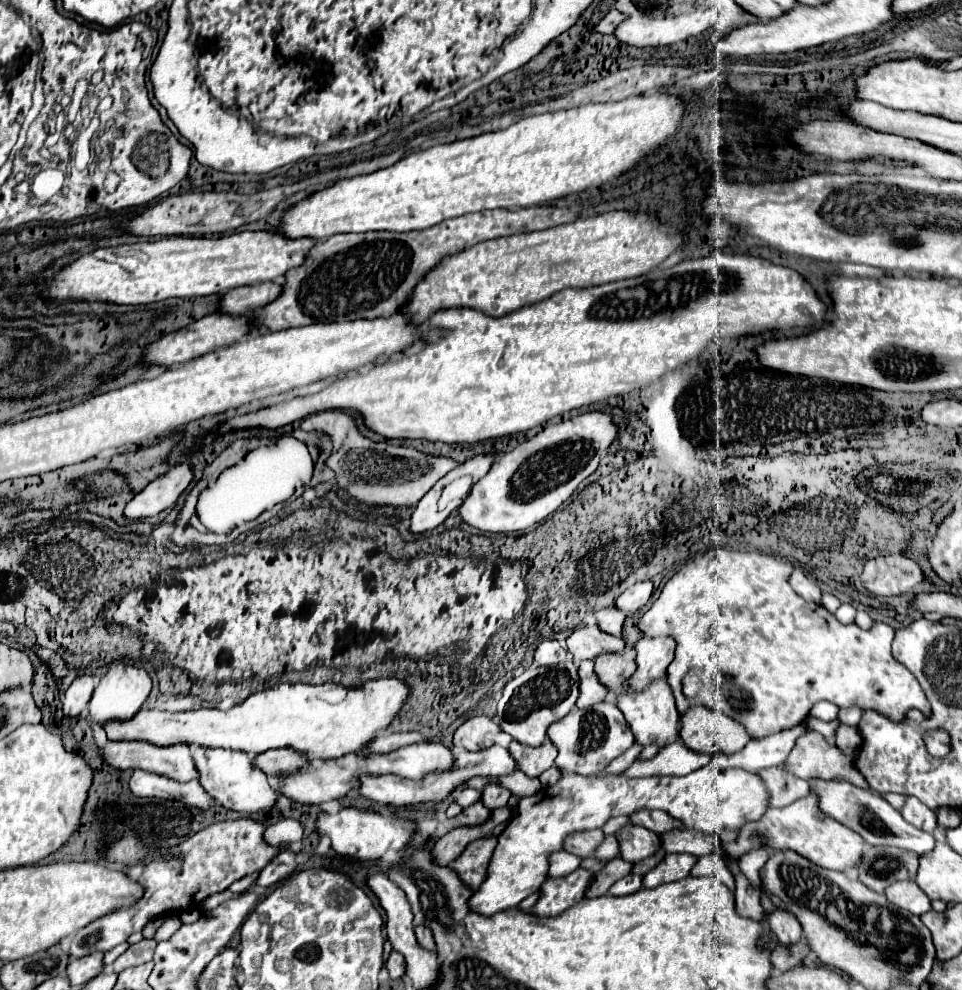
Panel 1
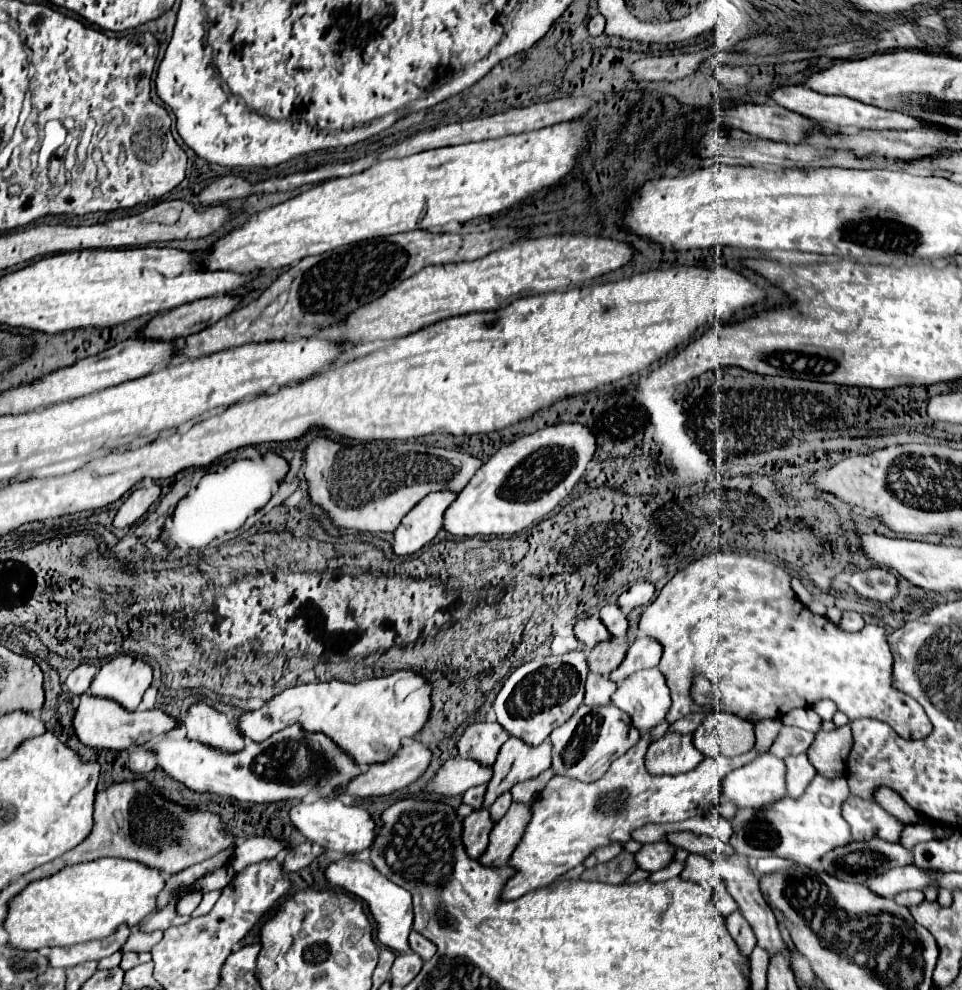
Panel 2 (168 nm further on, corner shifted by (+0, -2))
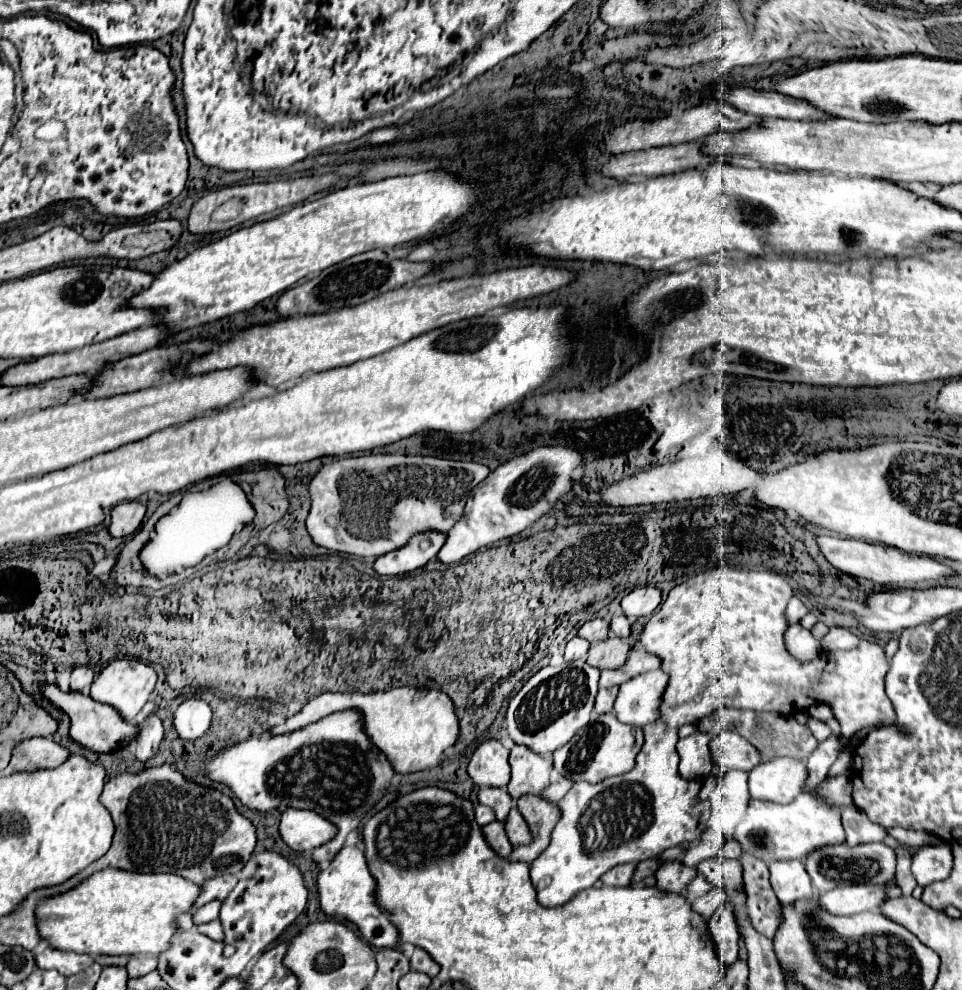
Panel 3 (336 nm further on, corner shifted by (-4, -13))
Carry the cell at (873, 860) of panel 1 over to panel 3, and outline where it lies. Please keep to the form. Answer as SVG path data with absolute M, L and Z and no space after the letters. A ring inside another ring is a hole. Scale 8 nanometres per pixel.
M868 842L858 846L848 844L834 844L826 848L816 848L816 852L810 852L806 856L806 872L812 878L814 888L822 894L836 886L848 886L848 884L884 884L888 880L894 880L896 872L896 854L892 848L888 848L882 842Z

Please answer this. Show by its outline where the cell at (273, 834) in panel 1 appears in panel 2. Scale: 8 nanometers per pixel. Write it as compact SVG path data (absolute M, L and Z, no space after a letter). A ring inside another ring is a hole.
M250 837L236 847L232 855L232 867L238 873L240 869L246 869L250 863L278 857L284 849L288 849L288 843L276 837Z

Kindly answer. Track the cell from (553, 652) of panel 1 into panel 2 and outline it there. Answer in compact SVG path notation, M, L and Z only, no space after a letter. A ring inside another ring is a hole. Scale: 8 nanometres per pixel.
M558 635L558 637L554 637L554 641L552 641L552 645L550 645L550 649L552 649L554 655L568 653L568 651L572 651L572 649L576 649L576 647L578 647L578 641L576 641L572 635L570 635L570 637Z

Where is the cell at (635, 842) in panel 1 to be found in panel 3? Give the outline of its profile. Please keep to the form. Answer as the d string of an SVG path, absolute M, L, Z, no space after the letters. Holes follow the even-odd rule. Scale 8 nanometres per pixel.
M678 860L666 862L656 872L658 888L672 894L684 894L686 886L692 882L692 878L696 878L696 874L696 868L690 868Z

